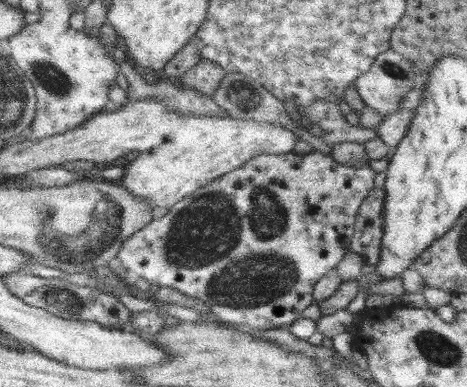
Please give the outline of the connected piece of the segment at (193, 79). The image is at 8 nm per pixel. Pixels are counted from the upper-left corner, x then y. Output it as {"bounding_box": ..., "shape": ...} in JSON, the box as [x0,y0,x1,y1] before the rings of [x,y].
{"bounding_box":[179,61,228,97],"shape":[[[202,61],[188,73],[180,76],[179,79],[185,84],[186,88],[195,87],[202,93],[214,97],[227,75],[228,71],[221,65],[213,61]]]}

